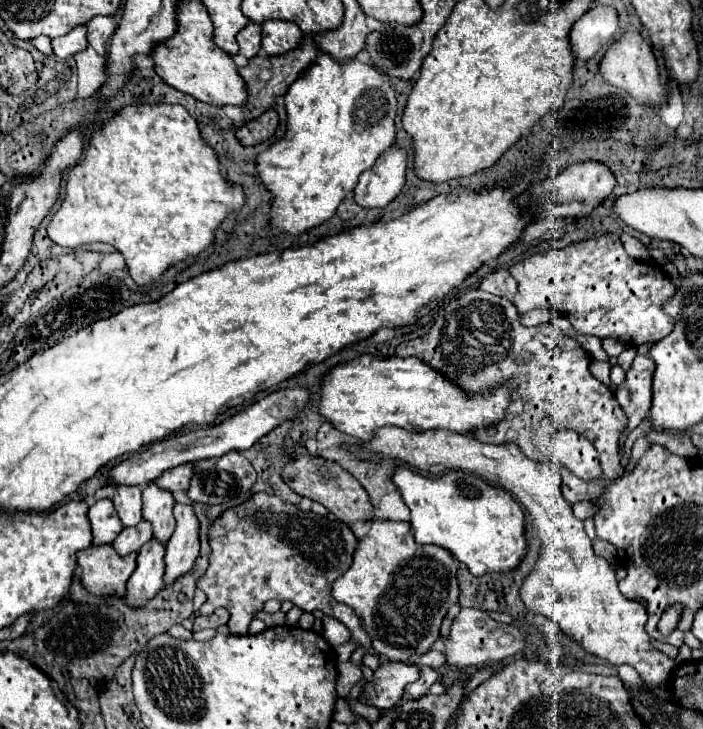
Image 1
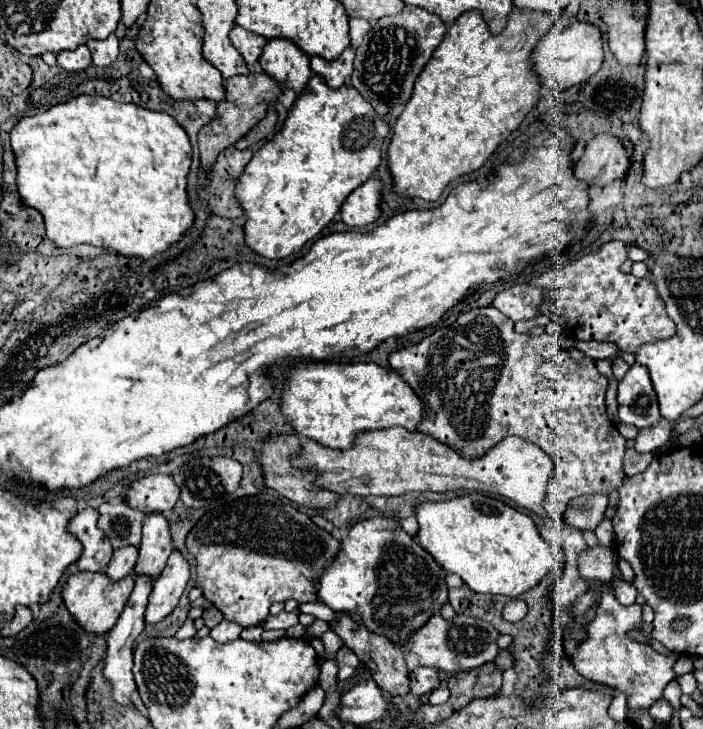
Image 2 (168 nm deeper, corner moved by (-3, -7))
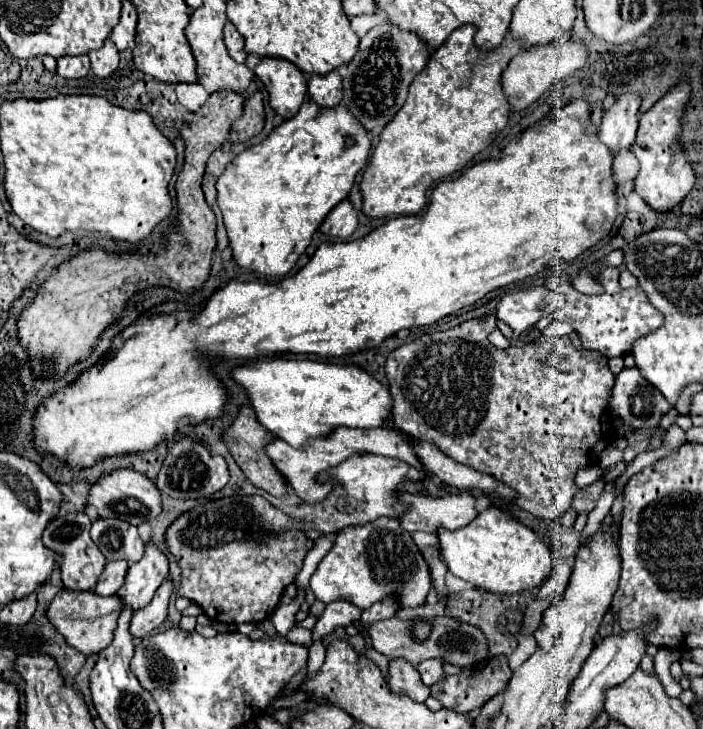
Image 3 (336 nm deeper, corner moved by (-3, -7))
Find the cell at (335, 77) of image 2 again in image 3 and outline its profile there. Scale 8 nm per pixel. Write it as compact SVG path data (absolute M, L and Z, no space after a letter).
M339 71L329 75L311 75L307 81L307 95L319 107L337 107L341 101L341 77Z

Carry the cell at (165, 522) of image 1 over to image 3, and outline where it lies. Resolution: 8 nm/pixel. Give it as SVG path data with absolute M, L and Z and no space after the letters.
M149 543L143 559L129 567L125 583L117 591L117 597L123 599L123 607L131 611L145 607L153 599L157 587L165 581L169 573L167 565L167 557L153 543Z

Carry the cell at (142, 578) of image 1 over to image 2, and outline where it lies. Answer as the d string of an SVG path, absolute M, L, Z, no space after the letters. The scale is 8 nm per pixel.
M135 579L135 589L123 609L123 613L119 615L115 627L109 631L107 637L107 657L105 657L105 677L113 683L113 699L117 703L135 703L135 681L133 681L133 643L137 639L137 635L143 631L145 627L145 609L147 609L147 599L153 587L153 579Z

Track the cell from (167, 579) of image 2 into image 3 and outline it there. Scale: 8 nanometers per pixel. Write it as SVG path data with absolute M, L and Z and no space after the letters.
M165 579L163 585L159 587L159 591L155 593L155 597L151 599L151 603L133 613L129 631L135 639L143 639L145 635L149 635L153 629L157 629L165 621L171 591L173 591L173 583L169 579Z

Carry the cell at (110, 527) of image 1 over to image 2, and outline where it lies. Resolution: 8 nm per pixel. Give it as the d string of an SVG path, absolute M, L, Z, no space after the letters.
M85 507L69 523L69 531L75 533L85 547L77 561L77 567L81 571L105 571L113 555L113 547L111 543L107 543L107 535L99 531L97 521L99 511L93 507Z

